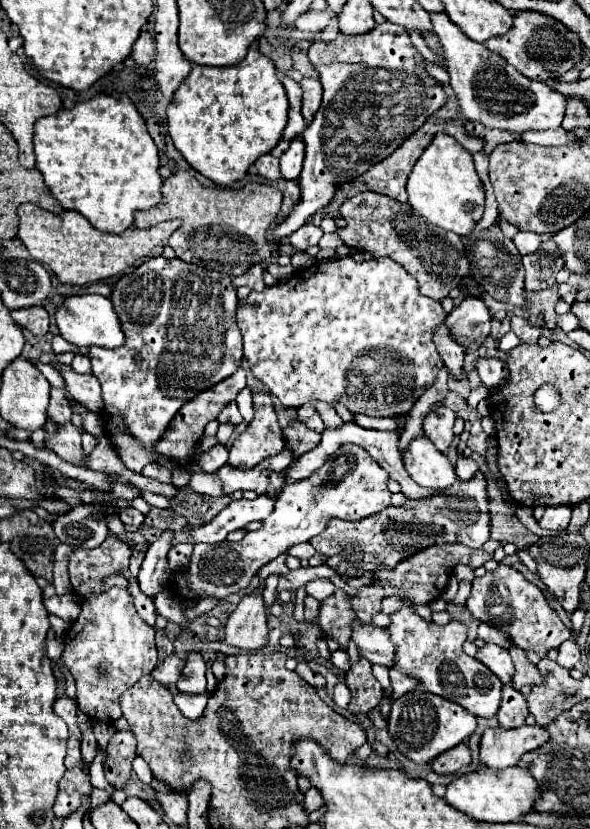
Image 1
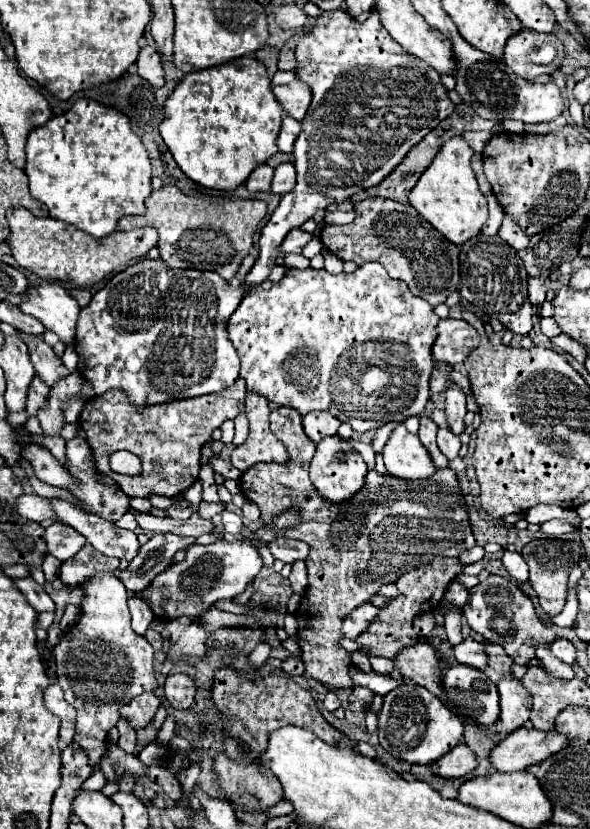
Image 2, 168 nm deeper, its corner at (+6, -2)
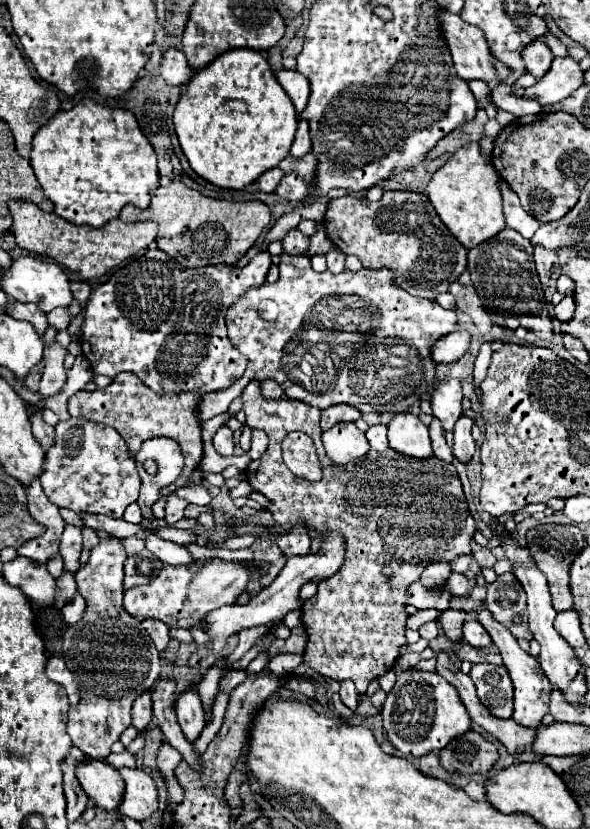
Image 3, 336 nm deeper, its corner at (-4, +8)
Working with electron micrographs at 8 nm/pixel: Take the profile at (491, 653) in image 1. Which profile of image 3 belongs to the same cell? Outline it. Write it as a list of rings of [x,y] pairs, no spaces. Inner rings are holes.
[[[478,621],[464,623],[462,635],[466,635],[466,643],[472,645],[472,647],[488,647],[488,645],[492,645],[492,639],[488,637],[488,631]]]

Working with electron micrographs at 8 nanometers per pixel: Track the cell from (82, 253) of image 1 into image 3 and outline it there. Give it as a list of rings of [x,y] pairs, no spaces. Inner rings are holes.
[[[10,201],[8,203],[10,213],[14,217],[12,233],[16,237],[18,247],[38,253],[44,257],[54,259],[58,265],[68,267],[70,271],[78,273],[84,279],[94,279],[116,265],[120,265],[124,259],[136,255],[138,251],[144,251],[158,235],[158,225],[152,221],[144,223],[124,223],[120,219],[108,221],[104,227],[88,227],[88,225],[74,225],[66,219],[58,217],[56,213],[44,213],[38,205],[32,201]]]

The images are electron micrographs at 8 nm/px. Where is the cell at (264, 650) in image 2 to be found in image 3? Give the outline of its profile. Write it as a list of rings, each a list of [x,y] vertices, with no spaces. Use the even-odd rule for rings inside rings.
[[[232,669],[232,671],[228,671],[222,679],[220,679],[220,687],[218,687],[218,691],[232,691],[232,689],[236,689],[244,679],[248,677],[248,671],[244,671],[244,669]]]

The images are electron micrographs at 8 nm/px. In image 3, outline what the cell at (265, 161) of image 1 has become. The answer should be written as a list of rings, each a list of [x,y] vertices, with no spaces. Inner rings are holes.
[[[274,167],[274,169],[268,169],[266,173],[262,173],[258,177],[258,185],[260,185],[260,191],[276,191],[276,185],[280,183],[280,179],[284,177],[284,171],[280,167]]]

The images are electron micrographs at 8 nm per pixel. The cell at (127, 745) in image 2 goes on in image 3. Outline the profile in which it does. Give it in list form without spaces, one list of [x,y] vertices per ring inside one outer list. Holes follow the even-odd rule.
[[[144,693],[136,697],[132,705],[132,725],[136,729],[146,729],[150,719],[152,719],[152,699],[150,699],[150,693]]]

